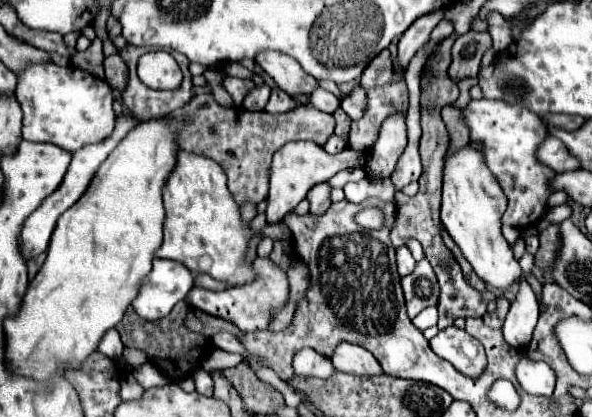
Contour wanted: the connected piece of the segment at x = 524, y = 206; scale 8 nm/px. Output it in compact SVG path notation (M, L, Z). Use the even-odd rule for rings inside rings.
M480 99L470 101L462 111L462 123L470 129L470 141L484 147L484 159L490 167L500 189L508 197L508 209L504 213L504 225L516 229L536 225L546 211L546 199L550 195L550 179L556 175L550 167L536 159L536 149L548 135L540 117L520 105L506 105L504 101Z

